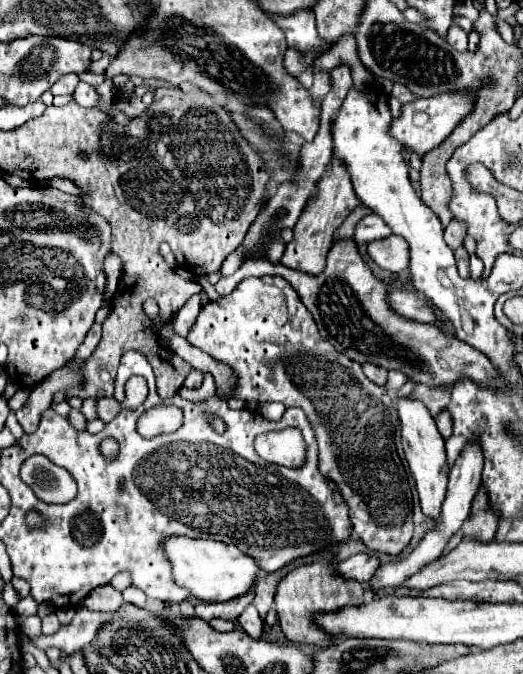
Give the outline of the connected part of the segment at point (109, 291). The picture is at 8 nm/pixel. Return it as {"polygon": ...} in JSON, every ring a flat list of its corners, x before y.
{"polygon":[[115,254,105,256,105,274,107,274,107,284,105,284,105,302,109,302,117,290,117,278,121,272,121,260]]}

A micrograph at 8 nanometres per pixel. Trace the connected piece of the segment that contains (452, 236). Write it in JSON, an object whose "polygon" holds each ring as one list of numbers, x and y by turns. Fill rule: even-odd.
{"polygon":[[451,222,447,228,445,228,445,242,457,250,463,246,463,238,465,238,465,228,459,224,459,222]]}

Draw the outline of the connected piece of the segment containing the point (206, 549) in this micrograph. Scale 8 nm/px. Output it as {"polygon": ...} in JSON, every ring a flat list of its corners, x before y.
{"polygon":[[169,536,161,542,163,554,171,562,173,582,189,590,189,594,203,602,227,602,249,592,255,586,255,574,259,566,253,558,245,556,237,546,223,544,207,538,187,538,187,536]]}

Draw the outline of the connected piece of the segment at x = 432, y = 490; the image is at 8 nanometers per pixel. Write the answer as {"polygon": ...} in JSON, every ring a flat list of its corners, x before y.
{"polygon":[[397,398,397,410,399,410,399,422,401,422,401,436,403,436,403,450,405,458,409,462,411,474,415,478,415,486,421,498,421,510,425,516,439,518,441,504,445,500,447,492,447,456,445,456,445,440,439,434,433,416,429,414,427,406,421,400,411,398]]}

